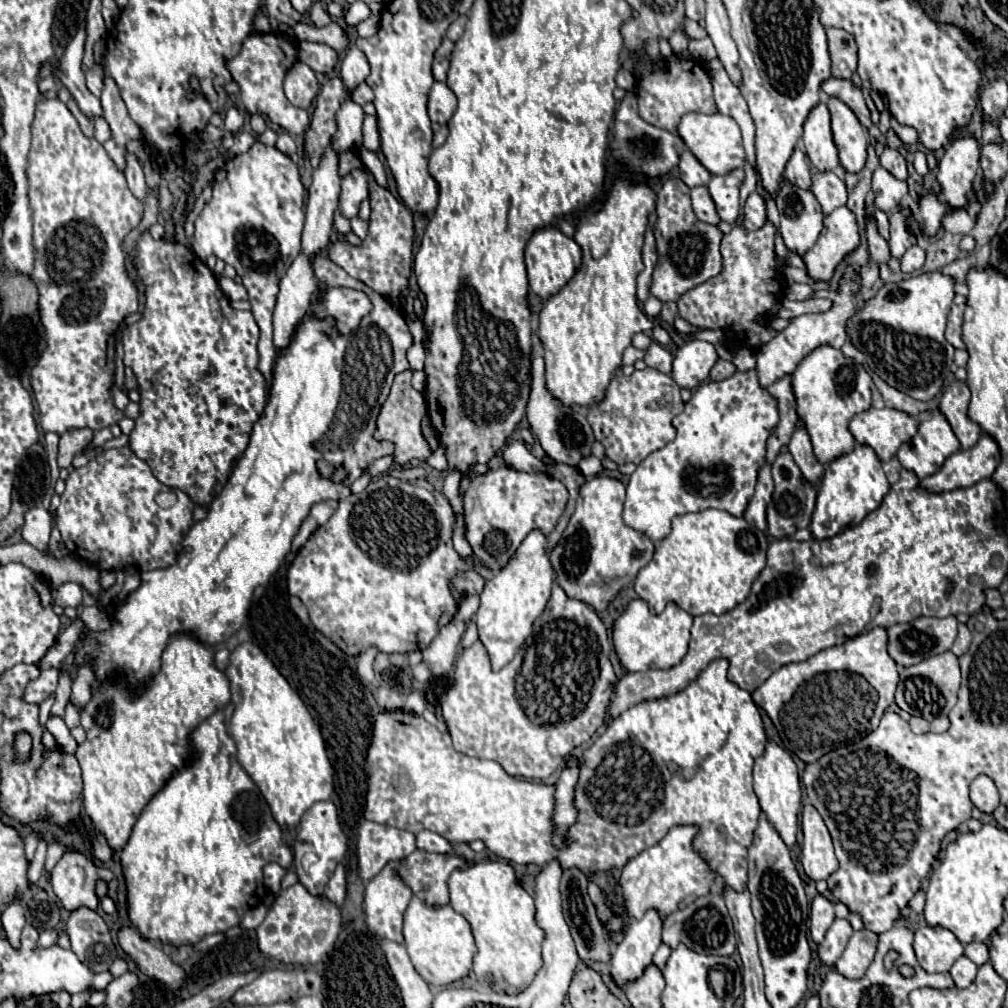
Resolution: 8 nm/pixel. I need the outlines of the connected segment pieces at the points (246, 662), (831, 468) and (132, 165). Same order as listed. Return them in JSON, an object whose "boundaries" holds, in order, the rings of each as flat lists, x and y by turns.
{"boundaries":[[[244,643,232,651,230,667,226,669,232,689,234,715,230,719,230,735,236,741,236,757,244,771,258,785,264,795,274,821,288,831,300,825,302,815,318,801,328,801,334,791,334,769,326,755,326,745,320,733,320,727,314,723,300,695,288,685,288,681,280,675,280,671,268,661,268,657,252,643]],[[856,445,850,453,840,455,838,459,830,461,826,467,826,473,820,483,818,499,816,499,816,509,814,509,814,519,810,523,812,537,822,541,822,539,832,539,834,535,842,533,844,529,856,527,872,509,876,509,884,495,888,493,890,485,886,481,886,475,882,471,882,465,872,449,866,445]],[[126,151,126,169,124,169,124,175,128,179,128,187,132,189,132,193,136,197,140,197,140,201,144,201,144,197,146,197,144,171,142,171,142,165,140,165,138,157,134,153,128,153,128,151]]]}

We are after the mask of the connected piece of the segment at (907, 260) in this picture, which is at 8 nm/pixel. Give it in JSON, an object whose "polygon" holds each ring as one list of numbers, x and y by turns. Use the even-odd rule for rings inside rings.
{"polygon":[[912,245,908,249,908,253,904,253,900,263,902,263,904,273,914,273,914,271,922,269,922,265,924,265,924,251,918,245]]}

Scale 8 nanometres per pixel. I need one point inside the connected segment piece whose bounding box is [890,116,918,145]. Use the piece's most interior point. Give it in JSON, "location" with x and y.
{"location":[908,135]}

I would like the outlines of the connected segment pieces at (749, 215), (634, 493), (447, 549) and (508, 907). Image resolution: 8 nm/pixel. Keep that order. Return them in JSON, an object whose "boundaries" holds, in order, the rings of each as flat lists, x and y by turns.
{"boundaries":[[[752,193,746,201,746,207,744,207,744,227,748,231,756,231,760,227,764,227,766,223,766,205,764,205,764,199,758,195,758,193]],[[756,369,736,371,722,381,704,381,692,391,692,399,684,405,684,411,674,417,672,425,678,435,666,447,650,453,630,475,626,485,624,521,632,529,646,533,654,543,664,539,670,529,670,521,676,515,700,513,706,509,720,509,734,517,742,517,758,481,760,469,766,465,766,441,772,429,778,425,778,403,760,385]],[[382,475,374,481,368,483,368,487,358,493,358,495,350,495,346,499,340,501,338,509,334,511,334,515,328,519,326,525,318,527,312,537,308,539,308,545,302,547,296,555,296,559,290,563,288,567,288,575,286,575,286,585,288,585,288,593,296,595,302,605,308,609,308,617,312,621,312,625,324,633,336,647,340,647,346,655,360,655,364,653,366,649,370,647,376,647,378,651,382,653,410,653,410,651,424,651,430,641,438,635,438,631,448,625,448,621,452,619,452,615,456,613,456,599,452,597,448,585,450,585,450,577,456,575,458,571,466,571,466,569,472,569,472,559,460,559,458,553,454,551,452,547,452,527,454,527,454,511,450,507,450,501,440,493,436,491,426,479,416,479,416,481,402,481,402,479,396,479,396,477,390,477,390,475]],[[464,855,458,857,472,865,458,867,450,875,450,905,472,925,474,941,478,947,478,953,474,957,474,973,480,983,482,979,492,977,496,981,492,985,494,991,506,989,506,993,510,995,520,993,532,983,536,971,542,965,540,947,544,941,544,933,540,933,540,927,534,921,534,899,518,883,516,871,508,861,470,861]]]}

